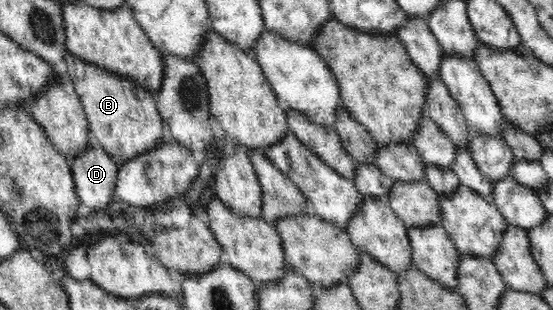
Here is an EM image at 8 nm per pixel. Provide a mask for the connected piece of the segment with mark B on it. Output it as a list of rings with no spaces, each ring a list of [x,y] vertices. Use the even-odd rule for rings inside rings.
[[[72,53],[65,54],[62,66],[74,84],[85,114],[90,132],[116,164],[133,160],[143,152],[149,152],[163,144],[167,135],[163,117],[156,107],[156,99],[146,88],[136,82],[89,64]]]

